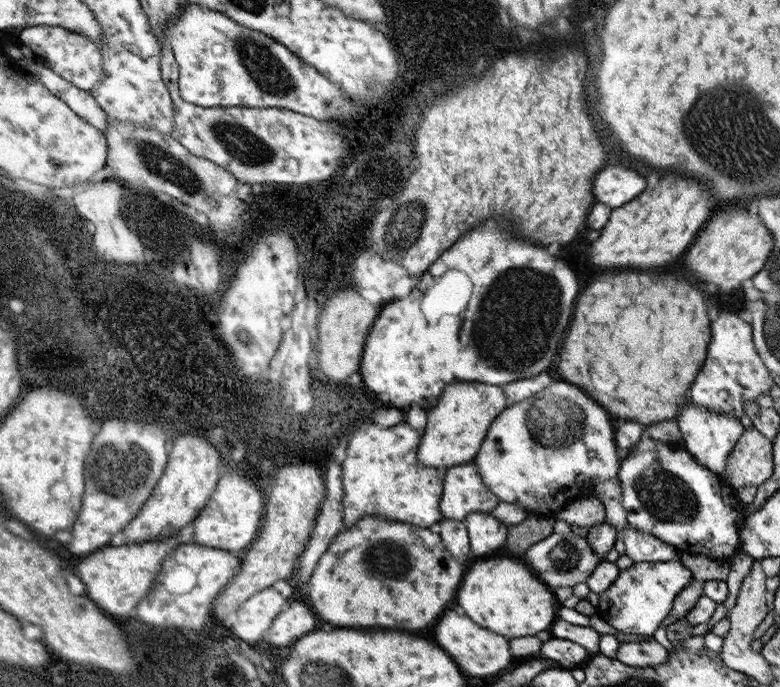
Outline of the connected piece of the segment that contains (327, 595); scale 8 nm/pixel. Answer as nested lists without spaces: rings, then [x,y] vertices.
[[[371,515],[357,520],[353,528],[341,528],[317,559],[305,585],[313,613],[329,624],[417,630],[453,606],[463,573],[463,566],[445,550],[437,533]]]

